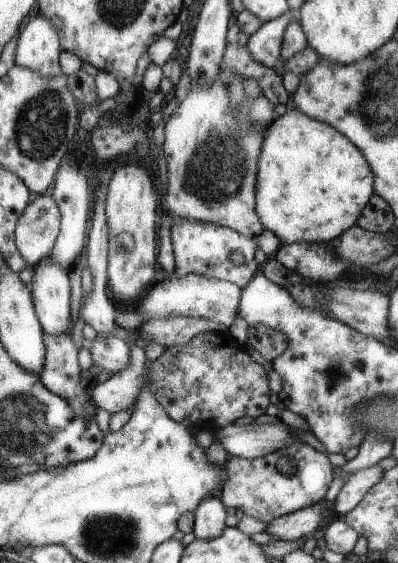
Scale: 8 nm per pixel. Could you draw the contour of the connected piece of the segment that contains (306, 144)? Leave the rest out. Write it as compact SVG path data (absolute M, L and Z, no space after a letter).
M291 106L281 110L272 123L266 128L266 136L262 145L262 152L258 158L258 184L256 208L259 218L262 219L267 230L271 230L280 239L281 244L291 244L294 242L330 243L337 237L341 237L346 230L356 224L356 220L361 216L363 207L367 204L369 197L374 193L374 182L376 180L374 171L365 155L352 143L344 134L341 134L330 124L321 122L319 119L311 118L300 111L297 107Z

